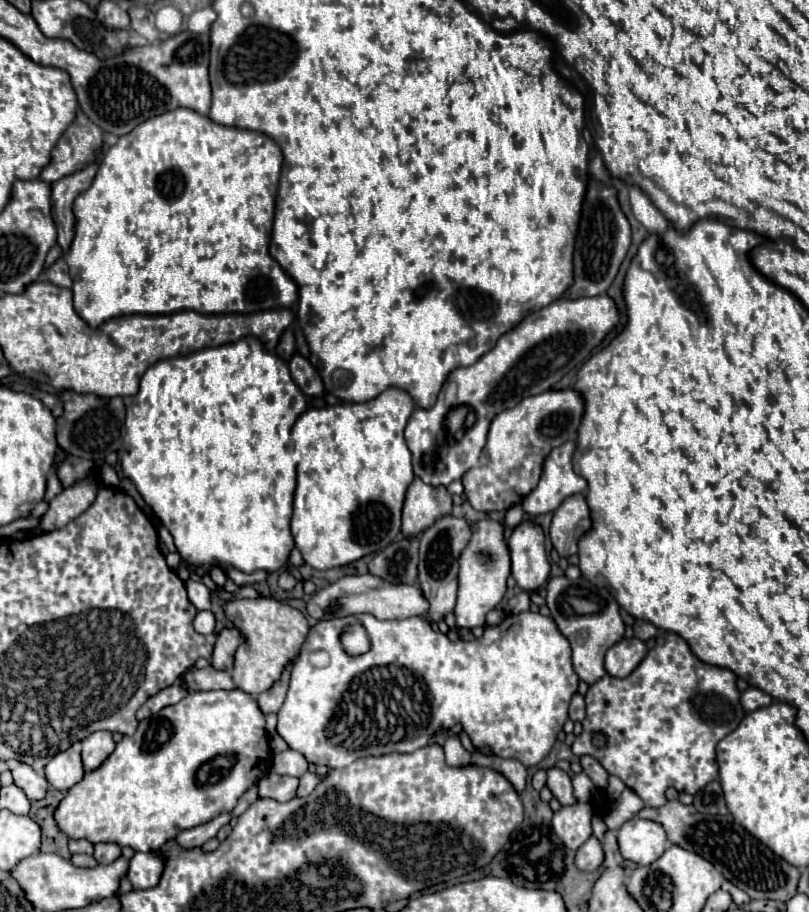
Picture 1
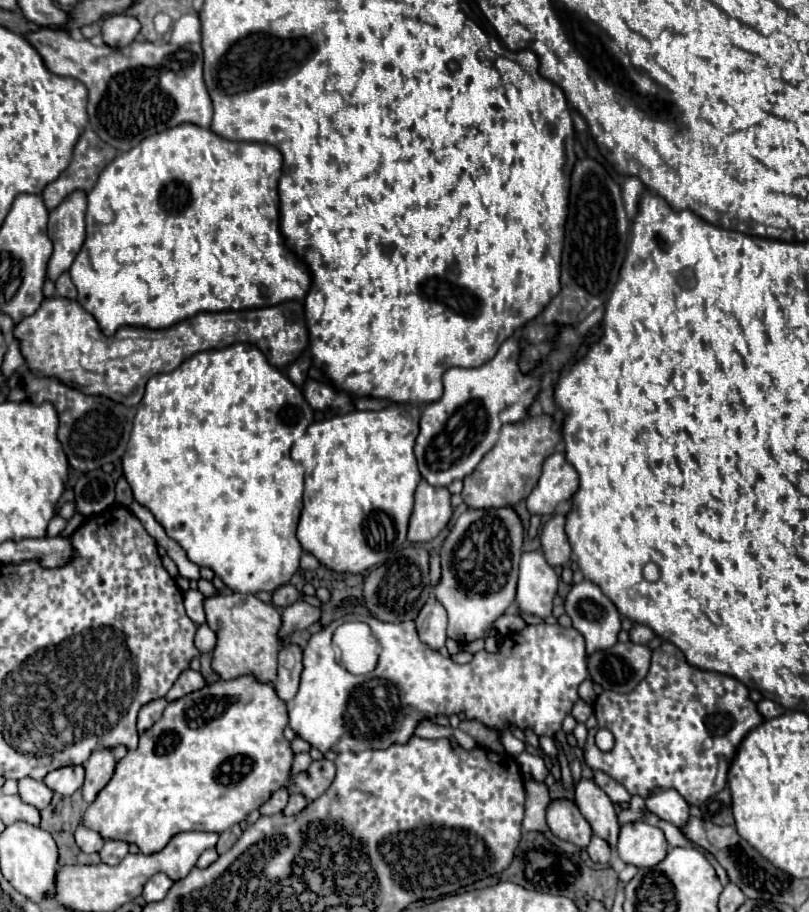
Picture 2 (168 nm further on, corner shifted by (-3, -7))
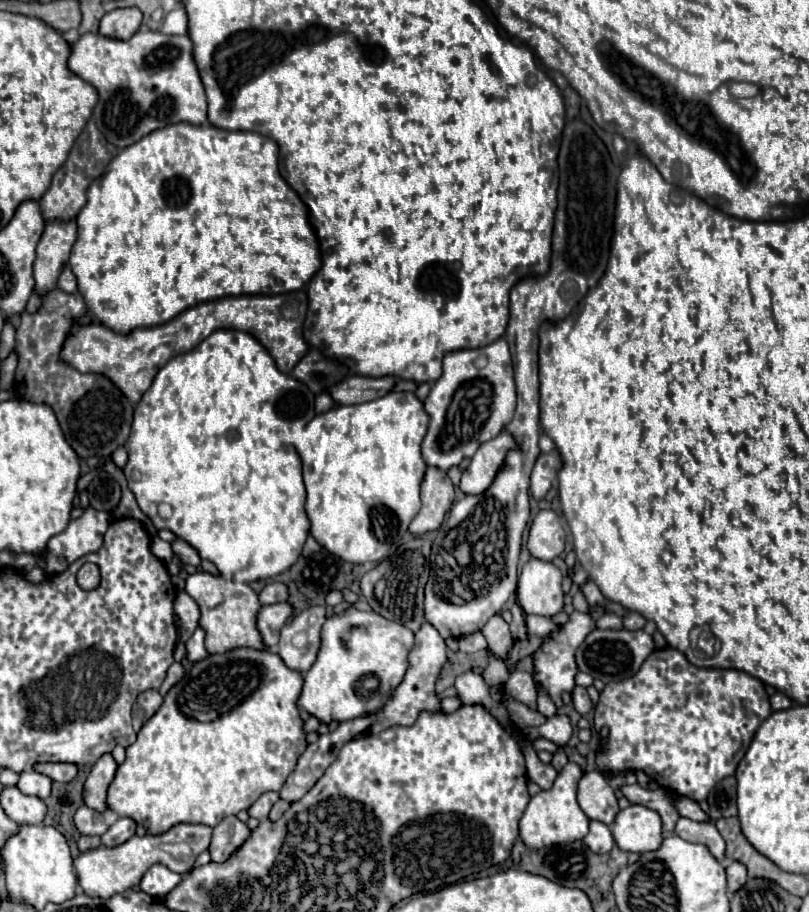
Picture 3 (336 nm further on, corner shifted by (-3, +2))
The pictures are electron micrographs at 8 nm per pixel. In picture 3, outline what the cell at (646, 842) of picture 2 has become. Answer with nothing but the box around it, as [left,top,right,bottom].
[611,804,663,852]

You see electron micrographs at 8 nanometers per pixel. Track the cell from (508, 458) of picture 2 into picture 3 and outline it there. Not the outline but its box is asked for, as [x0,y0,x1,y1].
[459,430,515,494]

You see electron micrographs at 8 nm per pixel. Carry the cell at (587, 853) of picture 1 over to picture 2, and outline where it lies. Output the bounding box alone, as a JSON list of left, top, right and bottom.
[587,835,609,865]

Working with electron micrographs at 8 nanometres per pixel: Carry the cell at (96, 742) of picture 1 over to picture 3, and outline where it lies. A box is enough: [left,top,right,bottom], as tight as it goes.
[83,754,117,812]

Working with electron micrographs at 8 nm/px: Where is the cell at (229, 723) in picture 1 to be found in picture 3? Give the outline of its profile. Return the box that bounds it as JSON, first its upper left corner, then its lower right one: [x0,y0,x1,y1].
[107,648,307,834]

